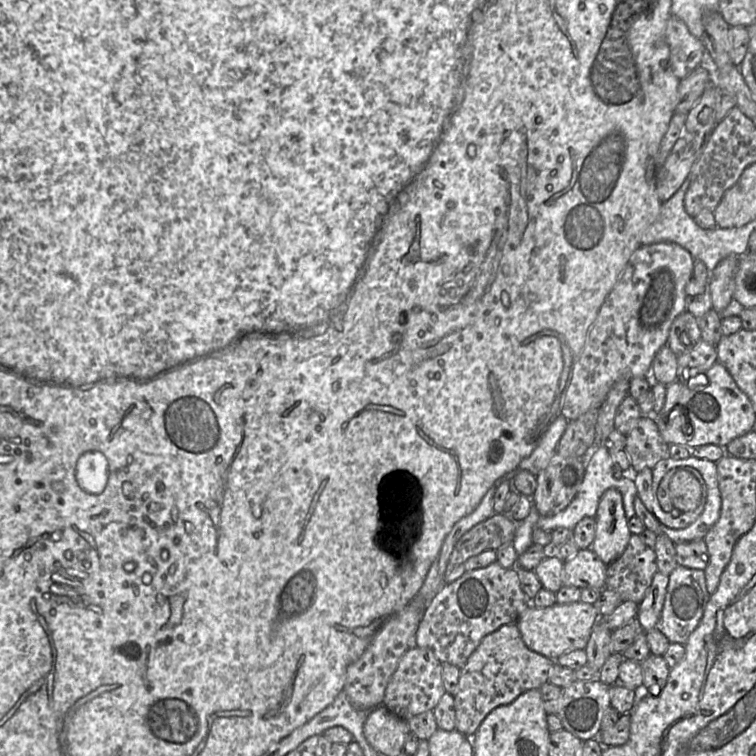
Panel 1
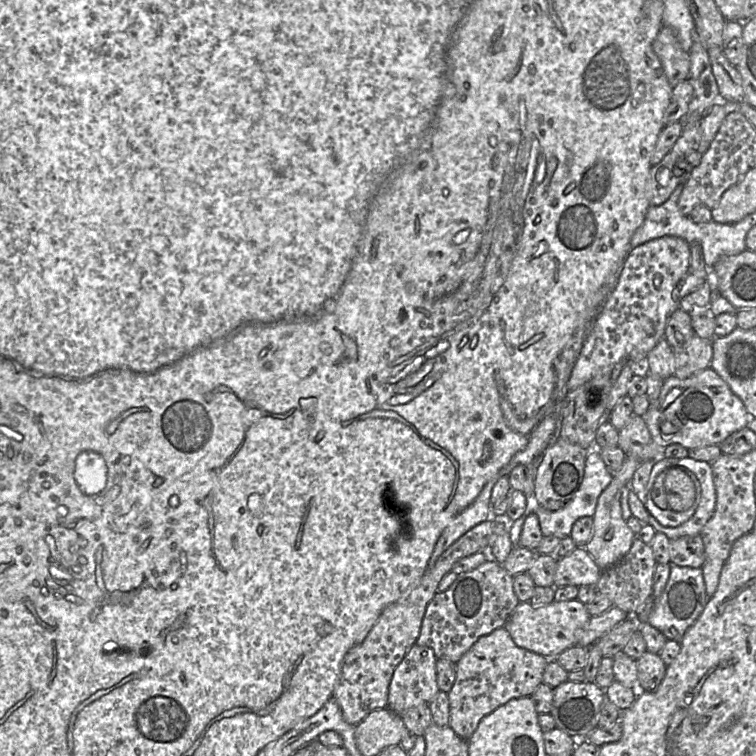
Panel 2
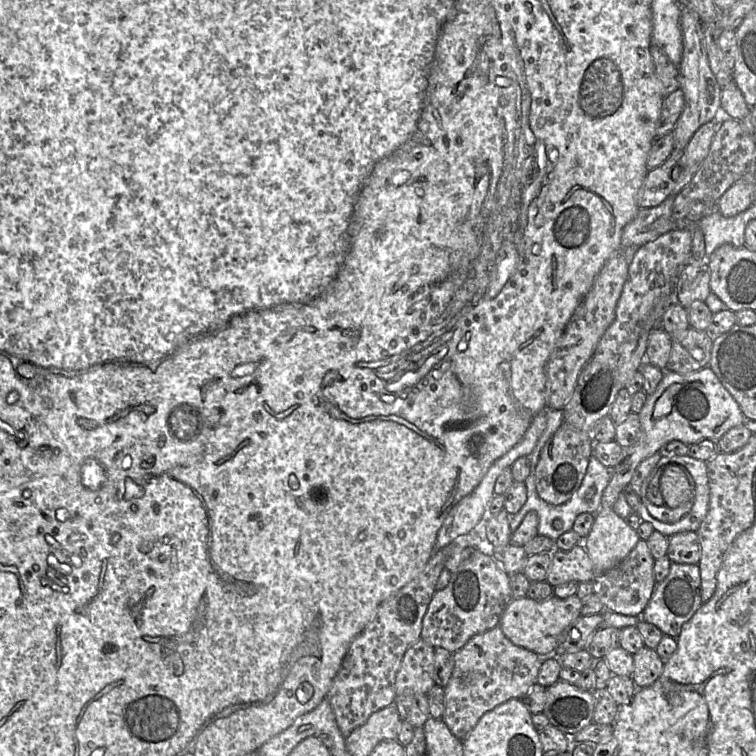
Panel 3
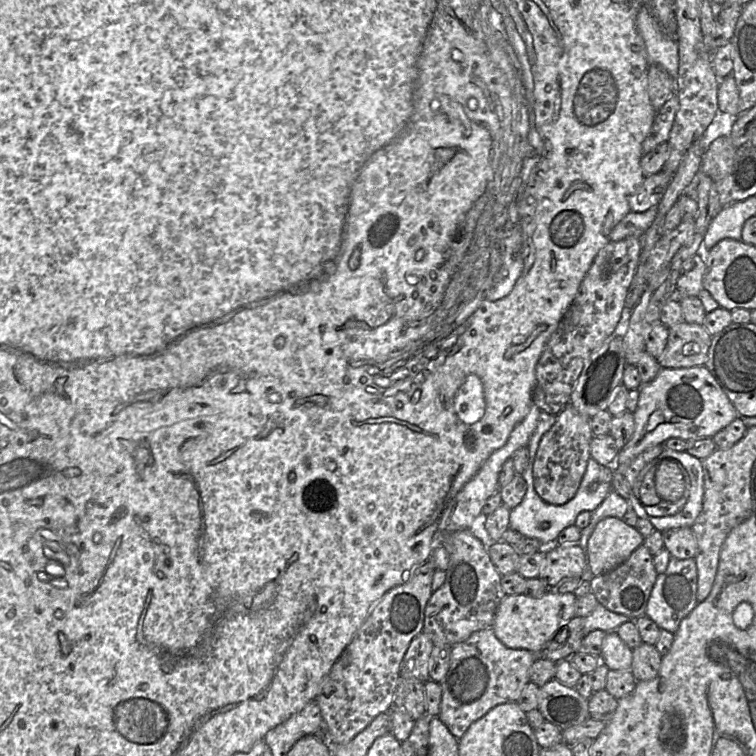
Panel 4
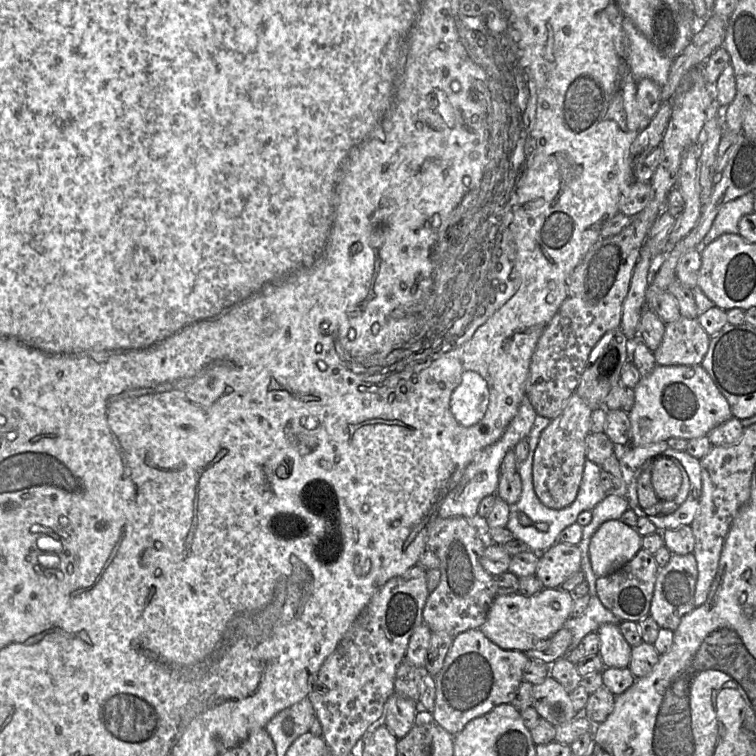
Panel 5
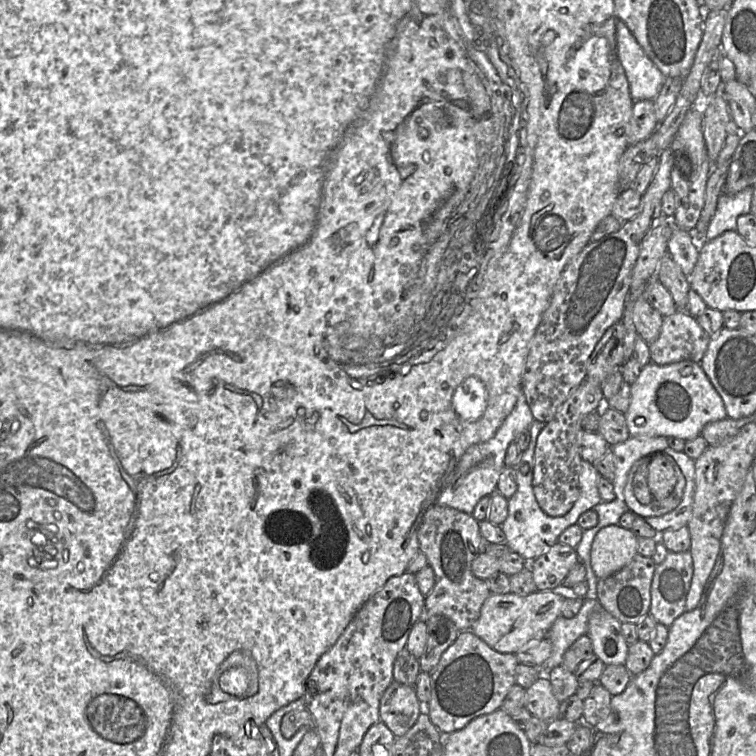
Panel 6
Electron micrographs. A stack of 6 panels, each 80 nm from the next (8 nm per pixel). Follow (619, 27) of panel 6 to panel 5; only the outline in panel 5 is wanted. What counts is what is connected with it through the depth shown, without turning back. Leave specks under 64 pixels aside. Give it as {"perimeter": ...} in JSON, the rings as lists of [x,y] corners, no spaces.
{"perimeter":[[[622,18],[627,59],[634,80],[649,78],[663,87],[669,76],[673,60],[661,54],[655,46],[634,26],[628,18]]]}

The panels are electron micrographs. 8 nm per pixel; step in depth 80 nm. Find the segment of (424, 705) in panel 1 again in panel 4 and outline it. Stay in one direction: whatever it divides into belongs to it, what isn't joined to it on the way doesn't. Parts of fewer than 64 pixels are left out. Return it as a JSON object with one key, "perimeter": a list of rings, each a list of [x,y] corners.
{"perimeter":[[[424,632],[411,641],[401,663],[400,677],[415,678],[422,682],[430,679],[429,660],[434,644]]]}

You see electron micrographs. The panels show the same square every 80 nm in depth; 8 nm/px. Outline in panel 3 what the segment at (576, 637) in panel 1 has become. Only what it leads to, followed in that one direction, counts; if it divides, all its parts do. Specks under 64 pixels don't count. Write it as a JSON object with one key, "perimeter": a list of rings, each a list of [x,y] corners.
{"perimeter":[[[575,595],[566,599],[552,596],[544,601],[524,597],[513,599],[505,608],[499,623],[505,636],[516,646],[526,648],[538,655],[554,654],[561,643],[563,631],[581,616],[582,600]]]}

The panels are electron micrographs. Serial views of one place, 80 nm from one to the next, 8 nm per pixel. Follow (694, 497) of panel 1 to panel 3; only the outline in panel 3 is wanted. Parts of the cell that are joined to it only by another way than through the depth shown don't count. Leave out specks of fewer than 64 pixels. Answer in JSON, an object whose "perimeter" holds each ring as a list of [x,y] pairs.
{"perimeter":[[[680,464],[664,466],[660,478],[660,491],[665,505],[669,508],[677,508],[688,500],[690,485]]]}

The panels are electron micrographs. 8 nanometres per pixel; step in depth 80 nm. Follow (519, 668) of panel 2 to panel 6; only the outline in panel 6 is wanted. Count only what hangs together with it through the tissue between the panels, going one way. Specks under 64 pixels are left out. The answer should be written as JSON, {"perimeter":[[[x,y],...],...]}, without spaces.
{"perimeter":[[[460,631],[430,673],[428,711],[431,722],[442,734],[450,734],[461,730],[475,718],[500,709],[510,689],[516,684],[515,670],[518,664],[516,654],[500,653],[472,631]]]}

